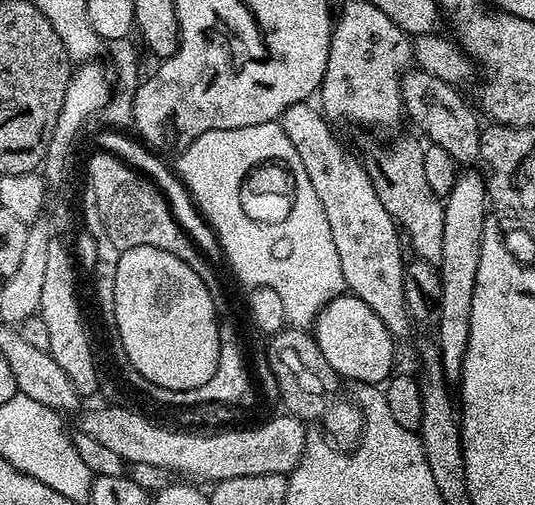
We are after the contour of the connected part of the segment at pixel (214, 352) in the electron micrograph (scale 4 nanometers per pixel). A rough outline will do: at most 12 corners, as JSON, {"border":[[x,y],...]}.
{"border":[[122,249],[113,327],[169,390],[209,382],[215,297],[177,254]]}

